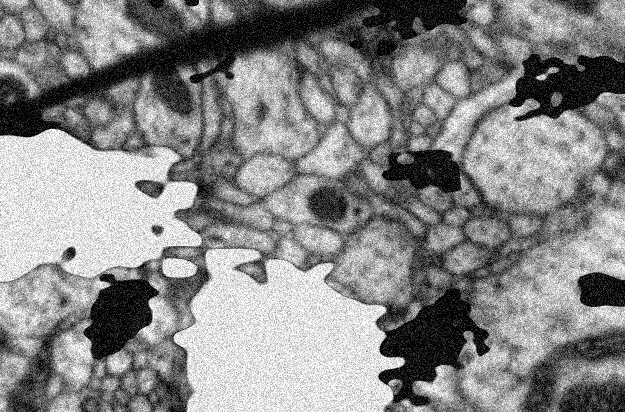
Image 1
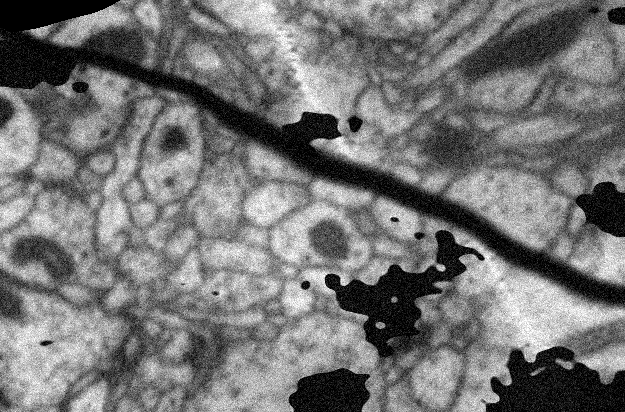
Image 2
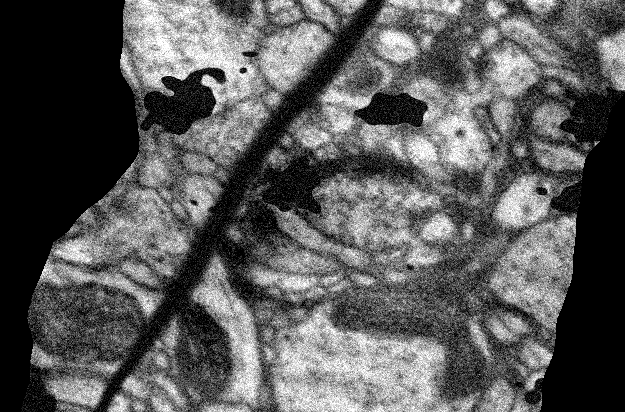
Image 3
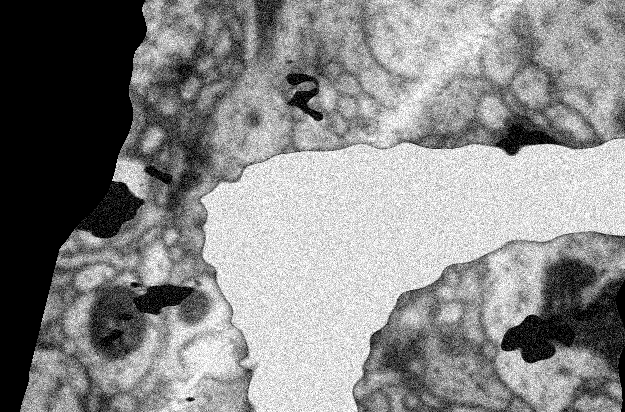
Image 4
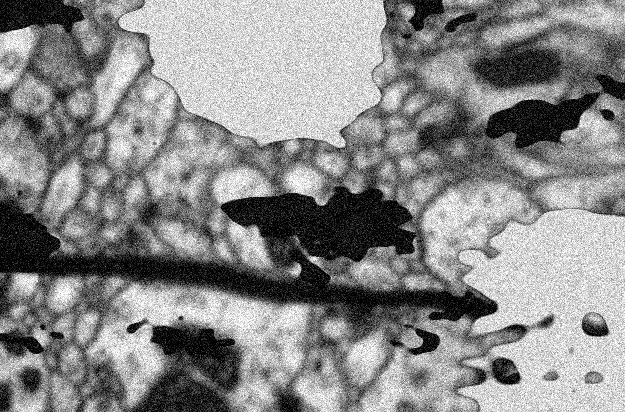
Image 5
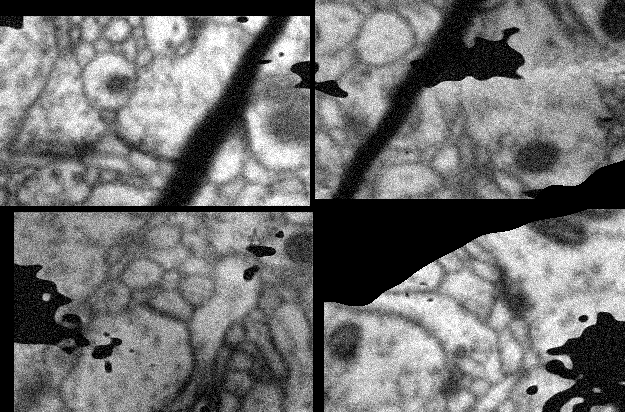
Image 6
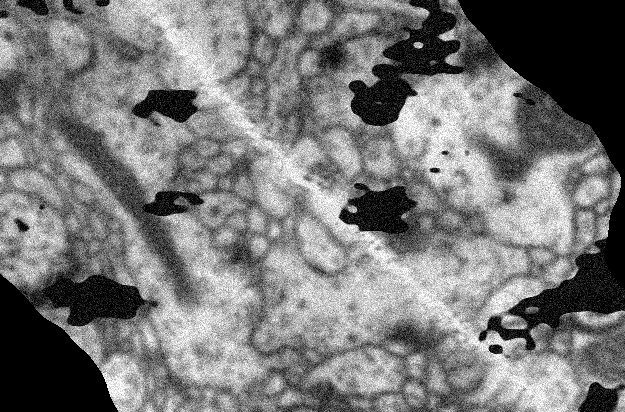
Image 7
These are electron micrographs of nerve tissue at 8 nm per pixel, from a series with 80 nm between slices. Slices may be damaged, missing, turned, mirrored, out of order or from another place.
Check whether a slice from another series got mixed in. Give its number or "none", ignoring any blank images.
3

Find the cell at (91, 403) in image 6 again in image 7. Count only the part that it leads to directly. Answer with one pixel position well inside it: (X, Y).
(192, 35)

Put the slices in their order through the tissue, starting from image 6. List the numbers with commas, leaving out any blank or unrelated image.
6, 1, 2, 5, 4, 7

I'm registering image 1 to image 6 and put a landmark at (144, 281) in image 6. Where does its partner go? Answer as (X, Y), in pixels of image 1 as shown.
(488, 224)

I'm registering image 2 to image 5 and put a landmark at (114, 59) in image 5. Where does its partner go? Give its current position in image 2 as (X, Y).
(127, 118)

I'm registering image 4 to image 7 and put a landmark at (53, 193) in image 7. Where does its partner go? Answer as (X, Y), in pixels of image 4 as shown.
(213, 6)

